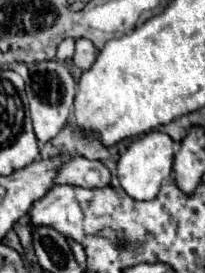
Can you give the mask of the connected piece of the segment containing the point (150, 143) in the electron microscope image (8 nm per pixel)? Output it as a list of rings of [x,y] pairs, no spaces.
[[[150,131],[122,153],[118,161],[118,179],[120,187],[136,201],[150,201],[158,195],[160,187],[172,179],[172,159],[174,159],[174,141],[160,131]]]

